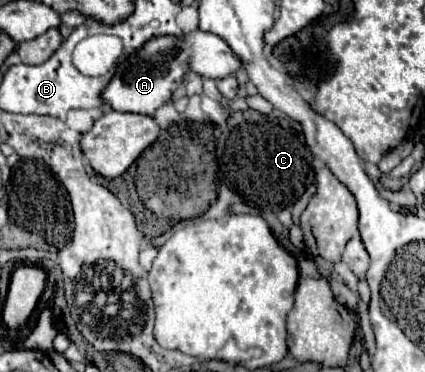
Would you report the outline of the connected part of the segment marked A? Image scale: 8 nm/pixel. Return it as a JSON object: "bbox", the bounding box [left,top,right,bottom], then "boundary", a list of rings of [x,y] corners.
{"bbox":[103,31,241,117],"boundary":[[[191,31],[183,37],[153,37],[151,41],[147,41],[147,45],[143,45],[143,49],[127,55],[117,65],[113,79],[103,89],[103,103],[115,111],[153,117],[159,107],[167,105],[173,99],[175,89],[183,85],[189,71],[199,77],[223,79],[227,75],[233,75],[237,69],[241,69],[241,61],[233,55],[229,45],[213,33]]]}

